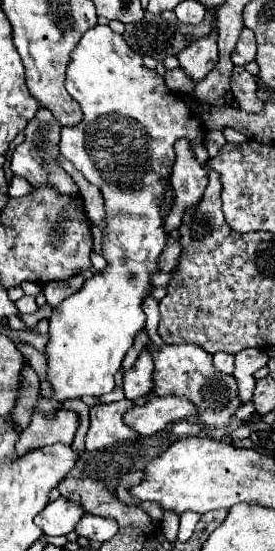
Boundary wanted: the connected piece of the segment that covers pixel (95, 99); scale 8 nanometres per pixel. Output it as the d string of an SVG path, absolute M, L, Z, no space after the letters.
M95 26L83 34L71 54L65 86L73 100L79 102L83 122L77 128L61 130L59 152L103 192L107 228L103 230L101 254L109 260L109 266L53 308L49 316L45 358L53 396L39 398L33 408L33 412L49 418L67 400L103 396L115 388L113 376L133 346L137 332L145 328L141 302L151 290L149 274L157 272L157 258L165 248L159 202L165 194L163 180L169 178L173 166L173 144L179 138L187 138L201 164L209 158L203 144L201 118L165 86L155 70L147 70L141 56L109 26Z

